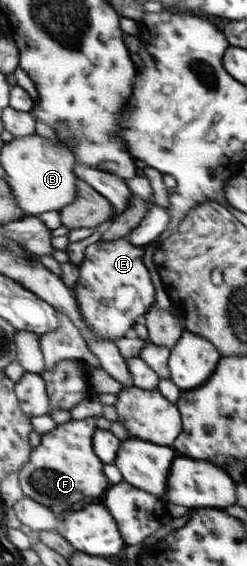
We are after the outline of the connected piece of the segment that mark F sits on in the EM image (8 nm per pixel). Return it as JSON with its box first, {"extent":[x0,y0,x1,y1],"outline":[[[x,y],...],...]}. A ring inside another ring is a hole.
{"extent":[19,416,113,515],"outline":[[[92,416],[58,424],[57,429],[43,435],[40,444],[33,449],[30,461],[19,471],[23,493],[60,515],[78,509],[81,503],[101,503],[113,483],[109,483],[105,463],[94,450],[93,438],[97,430],[97,417]]]}

